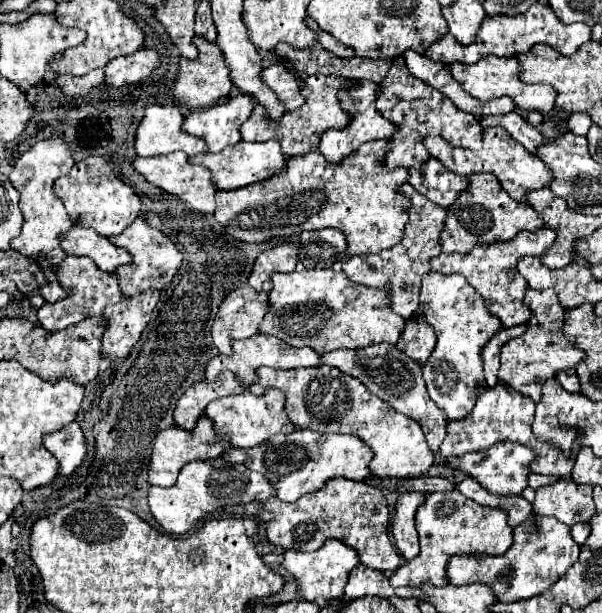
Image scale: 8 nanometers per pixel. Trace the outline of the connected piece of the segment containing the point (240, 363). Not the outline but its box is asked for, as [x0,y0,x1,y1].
[205,334,319,384]

